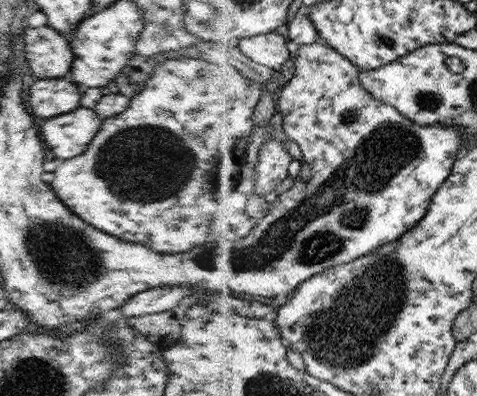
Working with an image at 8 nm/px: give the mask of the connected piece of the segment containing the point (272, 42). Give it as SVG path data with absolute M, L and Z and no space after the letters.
M276 32L243 38L238 45L250 58L277 72L292 61L288 40Z

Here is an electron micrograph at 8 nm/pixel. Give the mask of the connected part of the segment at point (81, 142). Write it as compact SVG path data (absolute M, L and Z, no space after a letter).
M76 108L68 114L44 119L40 136L56 158L74 158L82 154L98 134L103 120L96 111Z

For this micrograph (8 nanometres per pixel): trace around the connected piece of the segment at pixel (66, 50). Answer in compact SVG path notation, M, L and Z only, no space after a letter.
M50 25L24 27L26 60L37 78L62 78L74 60L70 39L58 34Z

